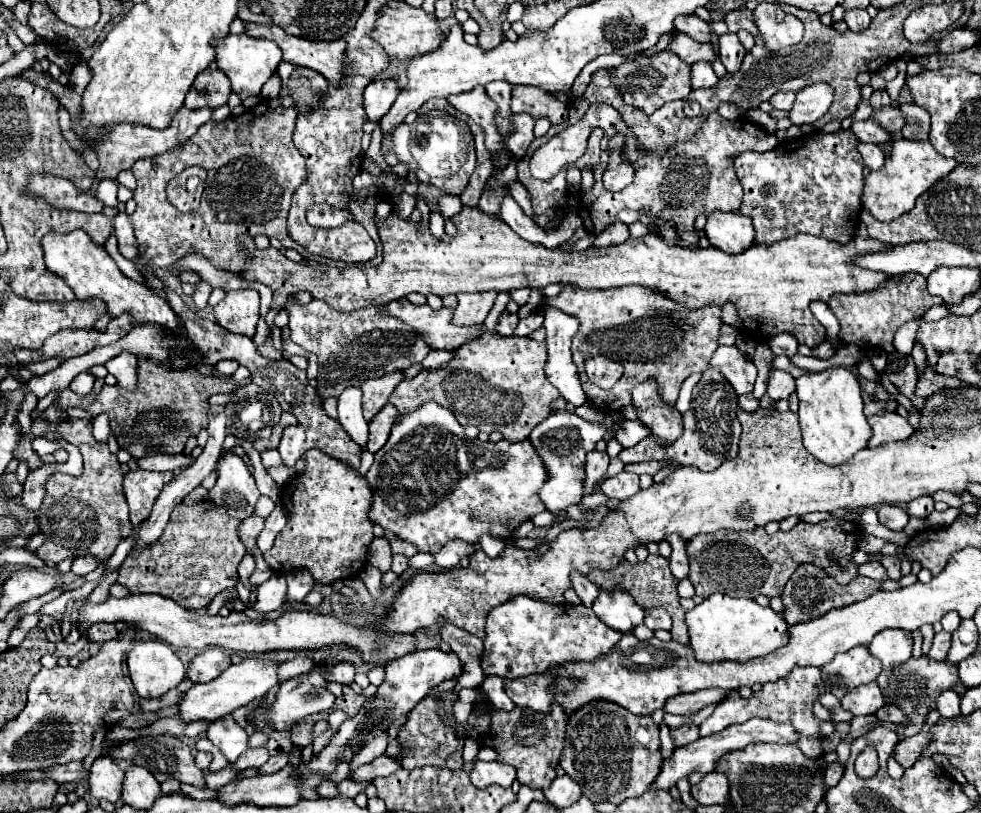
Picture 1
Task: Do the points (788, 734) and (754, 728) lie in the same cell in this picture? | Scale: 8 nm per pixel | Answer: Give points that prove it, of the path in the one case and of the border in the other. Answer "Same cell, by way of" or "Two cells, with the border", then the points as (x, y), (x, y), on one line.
Same cell, by way of (787, 733)

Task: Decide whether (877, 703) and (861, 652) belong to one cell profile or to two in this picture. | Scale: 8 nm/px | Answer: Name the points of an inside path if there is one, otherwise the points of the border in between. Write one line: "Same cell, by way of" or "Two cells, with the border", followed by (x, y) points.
Two cells, with the border (840, 700), (847, 693), (849, 693), (849, 691), (852, 691), (855, 687), (858, 687), (859, 685), (865, 683), (871, 683), (871, 681), (876, 681)

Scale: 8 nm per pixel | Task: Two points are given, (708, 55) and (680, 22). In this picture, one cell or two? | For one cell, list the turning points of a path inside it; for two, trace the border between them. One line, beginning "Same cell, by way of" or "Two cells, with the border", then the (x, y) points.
Two cells, with the border (675, 32), (685, 33), (685, 35), (688, 35), (689, 37), (691, 37), (691, 39), (694, 39), (699, 43), (712, 43)

